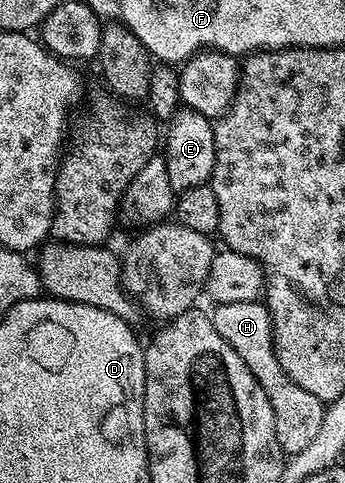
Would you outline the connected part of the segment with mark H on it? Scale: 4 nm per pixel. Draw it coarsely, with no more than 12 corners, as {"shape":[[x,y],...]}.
{"shape":[[263,301],[213,305],[218,336],[274,408],[285,455],[318,436],[326,406],[278,362]]}

